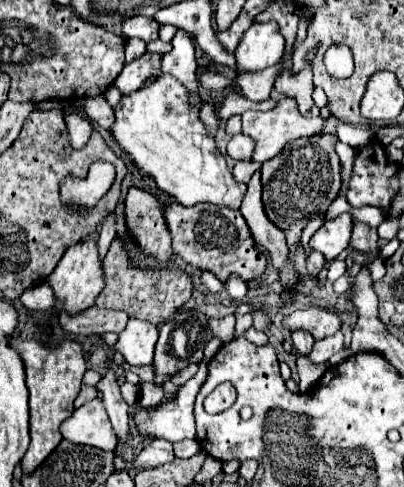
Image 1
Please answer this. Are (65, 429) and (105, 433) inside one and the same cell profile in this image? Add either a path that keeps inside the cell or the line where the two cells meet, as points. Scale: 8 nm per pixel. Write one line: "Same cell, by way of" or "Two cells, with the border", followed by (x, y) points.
Same cell, by way of (85, 430)

